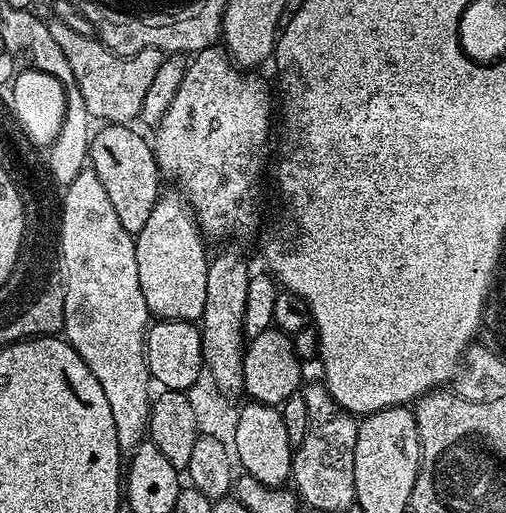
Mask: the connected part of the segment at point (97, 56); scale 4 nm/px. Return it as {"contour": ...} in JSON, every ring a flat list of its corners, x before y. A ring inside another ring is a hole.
{"contour":[[57,17,51,18,48,26,56,45,60,45,60,50,72,69,76,85,80,85,80,94,84,97,84,105,88,105,91,120,101,121,103,124,129,124,134,121,130,119,137,120,142,114,144,96,162,64,164,52,160,49,140,49,140,53,135,55,117,55,116,52,109,51,94,35,80,33]]}

